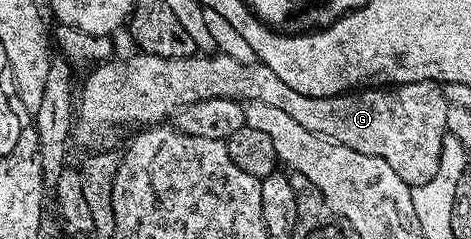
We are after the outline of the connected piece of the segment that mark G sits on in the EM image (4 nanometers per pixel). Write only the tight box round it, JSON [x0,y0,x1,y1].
[79,52,449,188]

